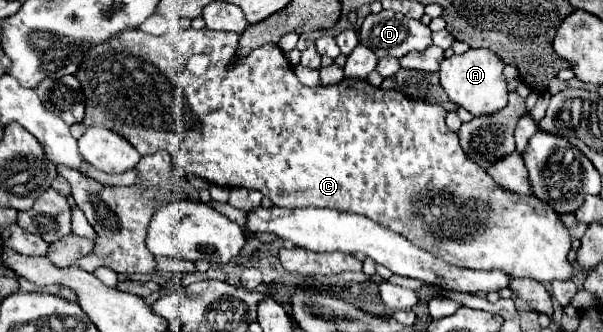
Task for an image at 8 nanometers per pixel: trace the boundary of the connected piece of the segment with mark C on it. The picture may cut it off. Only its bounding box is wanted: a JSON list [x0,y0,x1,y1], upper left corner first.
[75,28,573,282]

